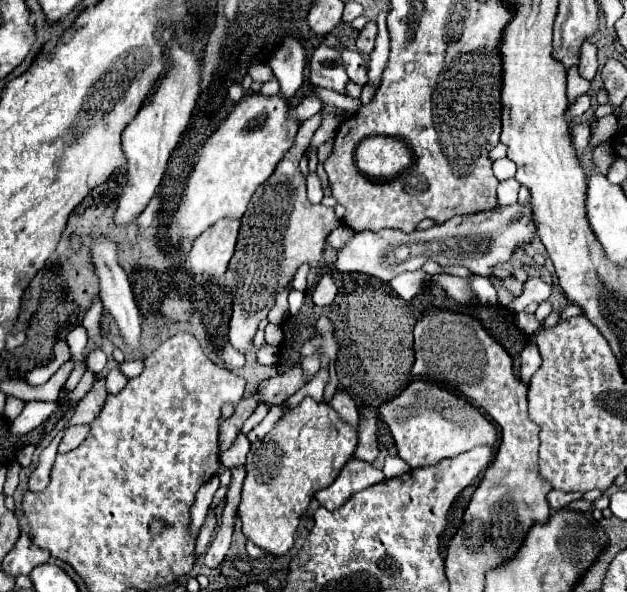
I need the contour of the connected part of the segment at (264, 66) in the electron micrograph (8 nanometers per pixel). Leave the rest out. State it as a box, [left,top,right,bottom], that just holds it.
[248,63,273,83]

